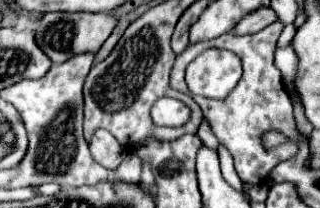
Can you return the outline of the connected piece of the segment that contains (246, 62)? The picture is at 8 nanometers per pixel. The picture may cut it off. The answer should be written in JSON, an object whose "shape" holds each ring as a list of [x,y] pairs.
{"shape":[[[275,21],[267,29],[253,33],[253,35],[237,37],[233,33],[225,33],[211,41],[191,43],[179,57],[176,57],[170,74],[170,86],[175,91],[191,95],[185,82],[185,71],[187,65],[199,53],[203,53],[205,49],[211,49],[211,47],[219,47],[219,49],[231,49],[233,53],[237,53],[241,57],[241,61],[243,61],[241,85],[237,85],[225,99],[207,99],[207,97],[199,97],[199,95],[191,95],[191,97],[203,109],[203,115],[205,115],[205,119],[209,119],[217,139],[231,151],[231,155],[235,159],[235,171],[239,173],[241,181],[245,181],[249,185],[263,183],[269,177],[269,171],[277,163],[287,161],[289,157],[297,155],[297,147],[293,143],[287,143],[285,147],[275,147],[275,149],[263,149],[263,145],[261,145],[261,133],[265,133],[269,129],[279,129],[287,137],[293,137],[293,105],[291,105],[289,93],[285,89],[281,71],[273,63],[273,55],[275,55],[277,39],[279,39],[281,31],[283,31],[283,23]]]}

